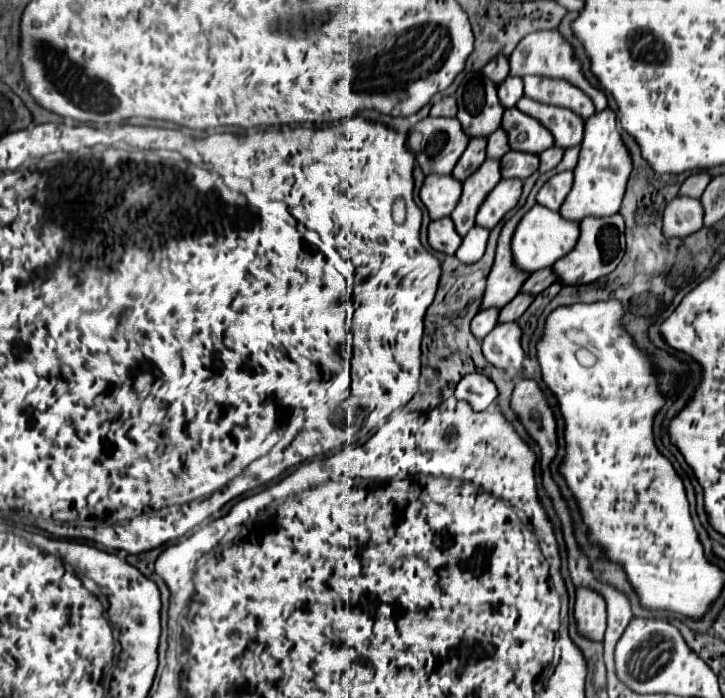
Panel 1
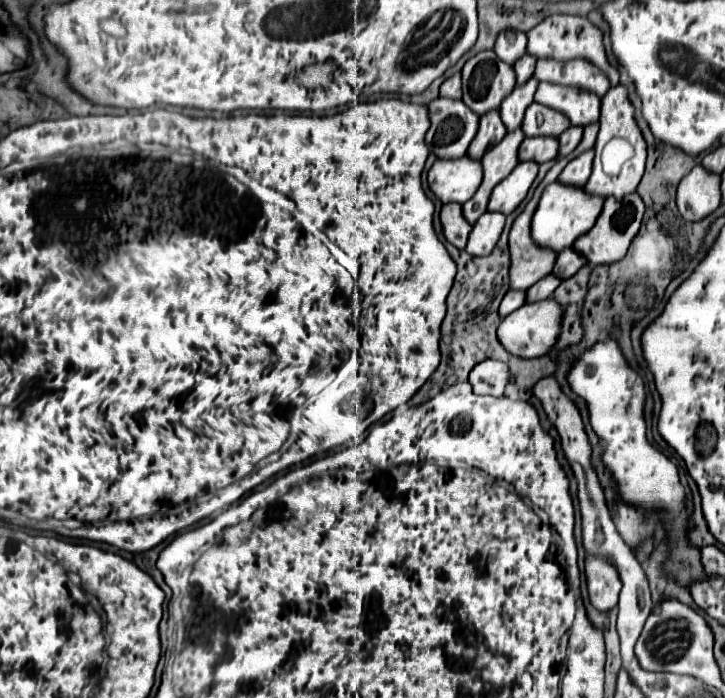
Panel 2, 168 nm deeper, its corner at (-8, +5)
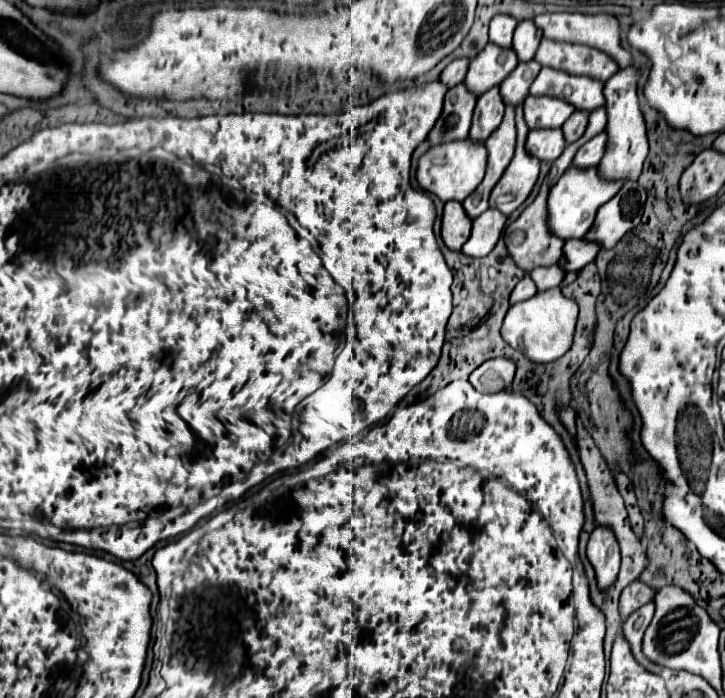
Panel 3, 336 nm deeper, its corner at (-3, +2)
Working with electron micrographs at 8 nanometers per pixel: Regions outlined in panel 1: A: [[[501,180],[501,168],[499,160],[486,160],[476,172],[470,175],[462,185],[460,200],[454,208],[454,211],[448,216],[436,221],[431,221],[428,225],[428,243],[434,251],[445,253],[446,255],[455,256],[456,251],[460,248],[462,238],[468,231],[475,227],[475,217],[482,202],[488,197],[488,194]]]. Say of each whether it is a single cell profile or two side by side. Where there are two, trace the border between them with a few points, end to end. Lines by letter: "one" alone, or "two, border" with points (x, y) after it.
A: two, border (449, 215), (455, 231), (461, 238)

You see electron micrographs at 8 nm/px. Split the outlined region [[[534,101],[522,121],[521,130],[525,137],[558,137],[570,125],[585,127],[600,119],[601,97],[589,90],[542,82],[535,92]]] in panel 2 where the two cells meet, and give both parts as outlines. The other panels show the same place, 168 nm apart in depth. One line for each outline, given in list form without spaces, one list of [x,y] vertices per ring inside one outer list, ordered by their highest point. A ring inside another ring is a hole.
[[[553,82],[539,83],[534,95],[534,101],[543,106],[559,110],[565,114],[573,126],[589,126],[594,122],[599,122],[601,113],[601,97],[589,90],[575,88],[574,86],[553,85]]]
[[[532,102],[524,115],[521,130],[525,137],[558,137],[570,125],[569,118],[559,110]]]

